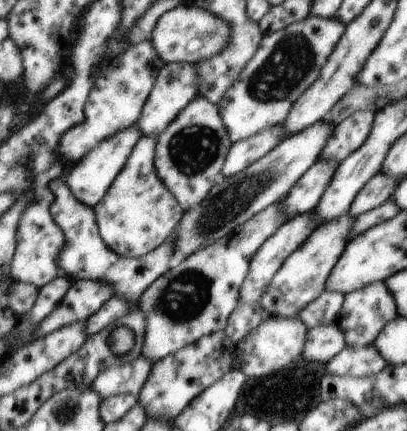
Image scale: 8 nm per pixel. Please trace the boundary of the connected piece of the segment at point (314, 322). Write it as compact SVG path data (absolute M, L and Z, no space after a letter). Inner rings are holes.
M323 291L313 302L297 313L308 329L331 324L336 321L344 304L344 296L338 292Z

